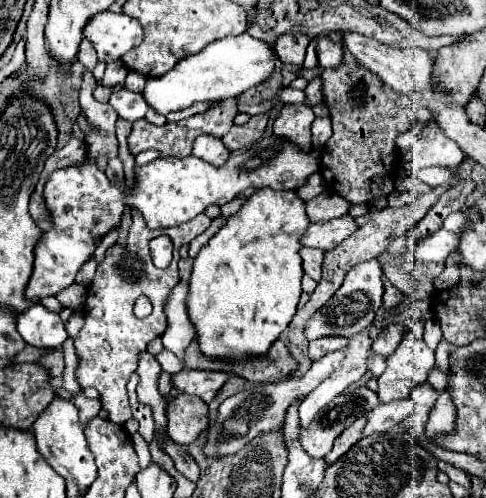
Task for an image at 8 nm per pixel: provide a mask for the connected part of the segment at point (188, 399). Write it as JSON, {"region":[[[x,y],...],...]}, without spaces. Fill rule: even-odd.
{"region":[[[179,394],[167,404],[167,430],[173,442],[191,444],[207,424],[207,404],[201,398]]]}

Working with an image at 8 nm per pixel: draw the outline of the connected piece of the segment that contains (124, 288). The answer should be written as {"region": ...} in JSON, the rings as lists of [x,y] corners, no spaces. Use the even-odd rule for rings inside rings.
{"region":[[[138,210],[132,211],[132,227],[128,232],[127,246],[121,248],[121,246],[113,246],[107,250],[107,256],[105,260],[101,262],[101,266],[97,268],[97,274],[91,282],[91,286],[87,288],[87,300],[85,300],[85,308],[83,308],[83,316],[85,316],[85,326],[81,328],[81,332],[77,334],[75,338],[75,350],[77,354],[81,356],[81,366],[77,370],[77,382],[81,388],[89,388],[93,386],[97,392],[99,392],[99,398],[103,400],[103,408],[109,412],[109,420],[123,426],[129,418],[133,418],[131,414],[131,406],[129,406],[129,400],[127,400],[127,382],[129,382],[129,376],[131,372],[137,369],[138,355],[140,352],[145,351],[147,344],[155,338],[161,337],[161,334],[165,332],[165,326],[167,326],[167,318],[165,318],[165,312],[163,312],[163,302],[167,298],[167,294],[171,292],[171,288],[179,282],[179,274],[177,274],[177,262],[179,262],[179,248],[183,244],[189,244],[195,236],[199,236],[201,232],[205,232],[209,228],[211,220],[205,216],[205,214],[199,214],[197,218],[193,218],[191,222],[185,222],[181,226],[175,226],[175,228],[163,228],[163,230],[149,230],[141,218],[141,214]],[[157,236],[169,236],[175,244],[175,252],[173,252],[173,262],[167,266],[167,268],[155,268],[153,262],[151,262],[151,254],[149,254],[149,240],[157,238]],[[139,296],[147,296],[153,304],[153,312],[145,318],[145,320],[139,320],[133,316],[133,304]]]}

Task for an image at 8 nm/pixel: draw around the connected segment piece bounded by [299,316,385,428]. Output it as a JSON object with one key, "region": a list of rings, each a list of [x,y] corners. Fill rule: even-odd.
{"region":[[[377,316],[365,330],[349,338],[345,358],[341,366],[325,378],[299,406],[299,420],[301,426],[309,426],[311,418],[321,410],[321,406],[329,404],[335,396],[343,394],[351,384],[361,380],[367,374],[367,362],[371,358],[371,344],[377,340],[377,336],[385,330],[385,324],[379,322],[381,318]]]}

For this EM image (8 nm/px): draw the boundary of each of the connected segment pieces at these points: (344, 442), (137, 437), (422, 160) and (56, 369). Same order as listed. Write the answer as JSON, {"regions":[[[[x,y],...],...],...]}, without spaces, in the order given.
{"regions":[[[[361,416],[361,418],[357,418],[355,422],[353,422],[353,426],[349,426],[337,440],[335,440],[335,444],[333,444],[333,450],[325,456],[325,460],[329,462],[329,464],[333,464],[337,458],[341,458],[355,442],[359,442],[361,440],[361,432],[363,432],[363,426],[367,424],[367,416]]],[[[138,432],[133,434],[131,438],[132,438],[132,442],[134,442],[134,448],[138,455],[139,468],[141,471],[145,469],[152,460],[149,446],[145,442],[145,440],[143,440],[142,436]]],[[[433,116],[423,128],[419,142],[403,156],[403,160],[411,170],[421,170],[429,166],[457,168],[465,160],[465,154],[455,142],[451,142],[451,138],[443,134],[443,130],[439,130]]],[[[53,350],[49,356],[41,358],[39,364],[41,364],[43,368],[47,368],[51,374],[61,376],[61,374],[63,374],[63,368],[65,368],[65,364],[63,364],[63,352],[61,352],[61,350]]]]}

